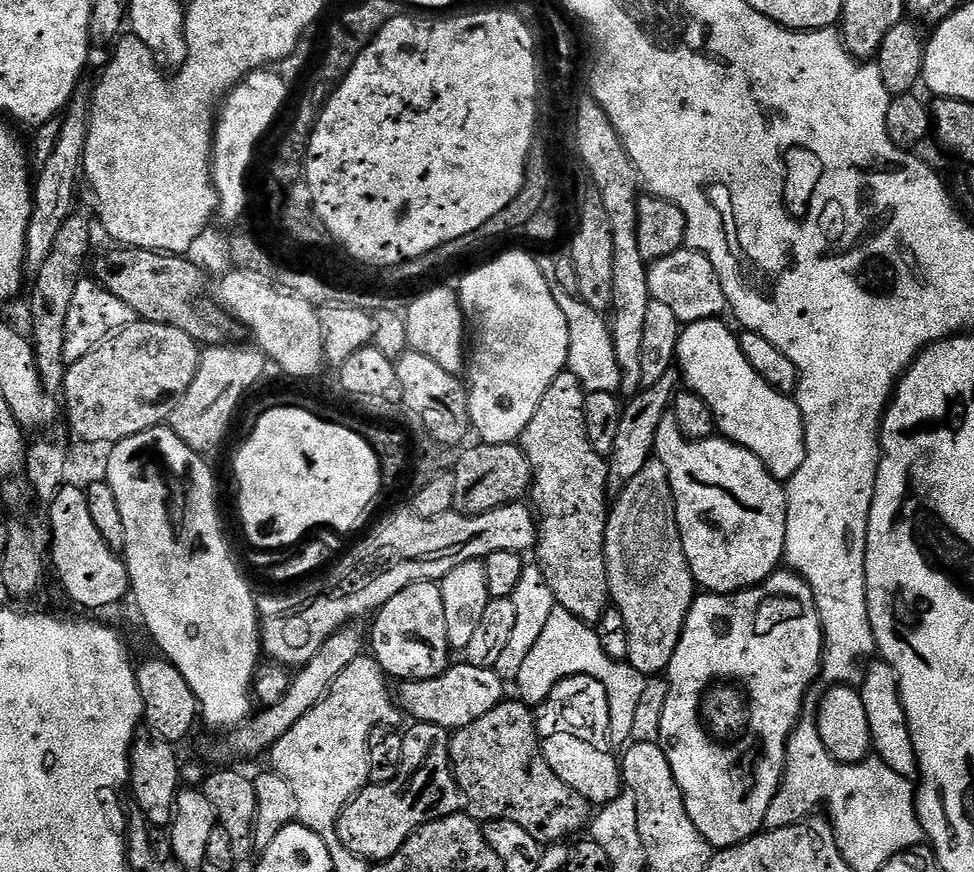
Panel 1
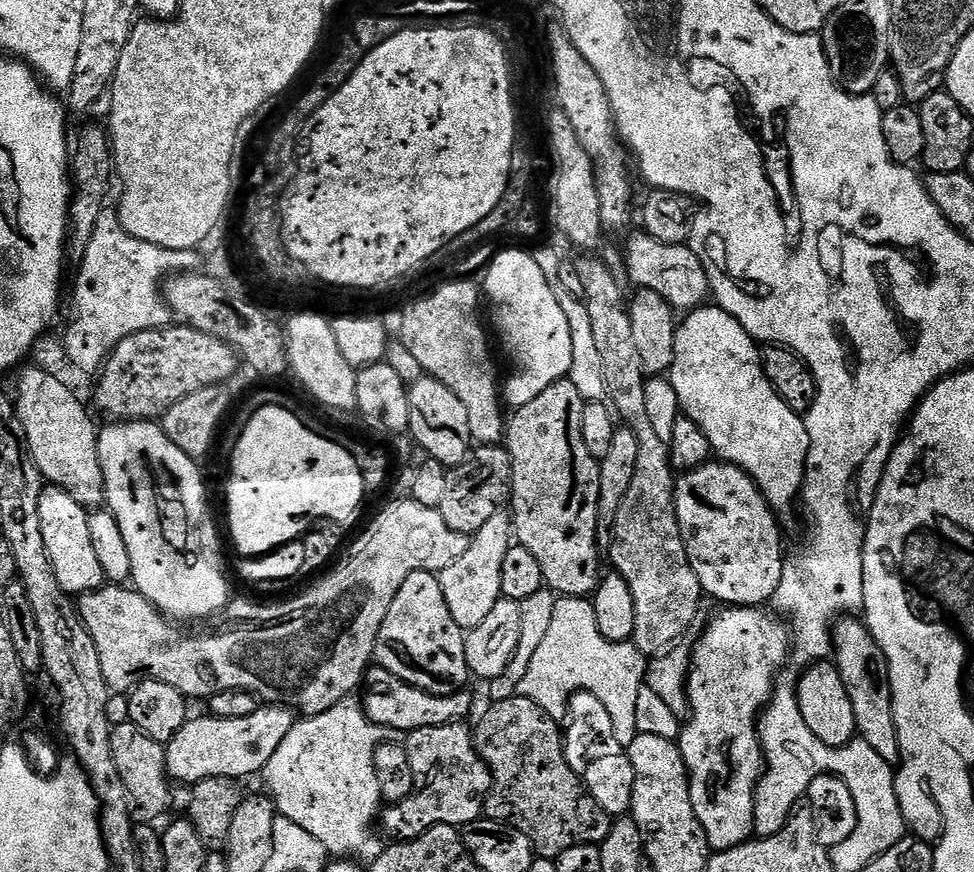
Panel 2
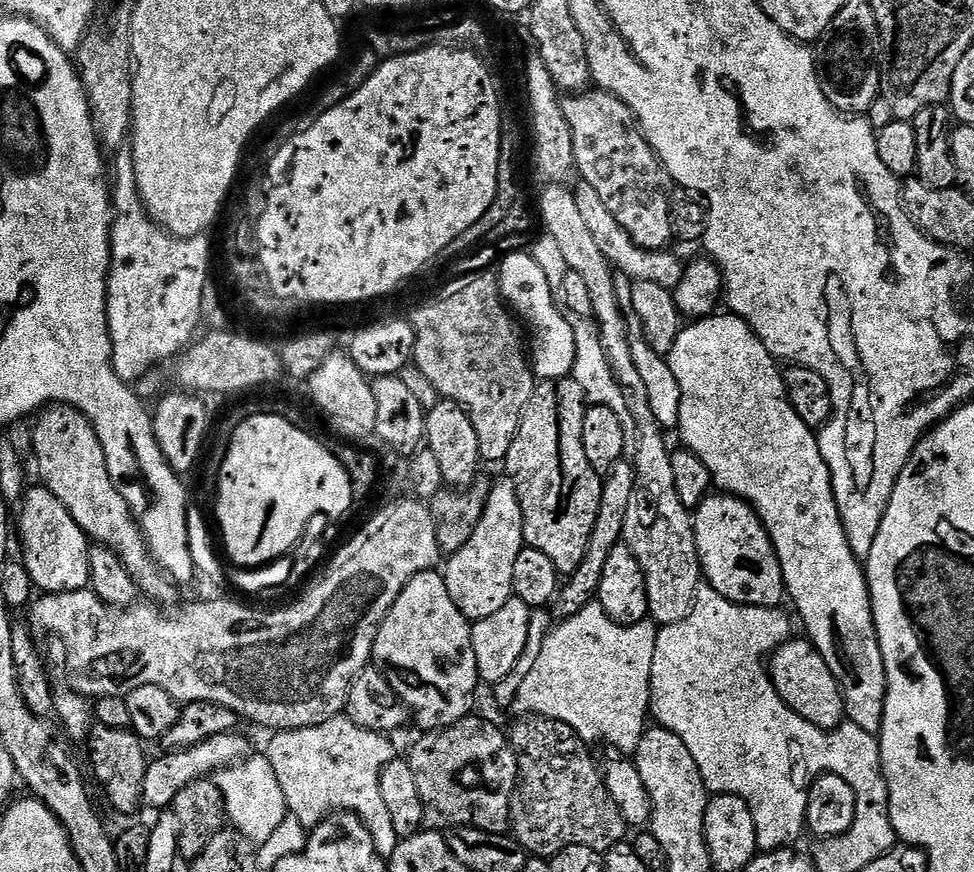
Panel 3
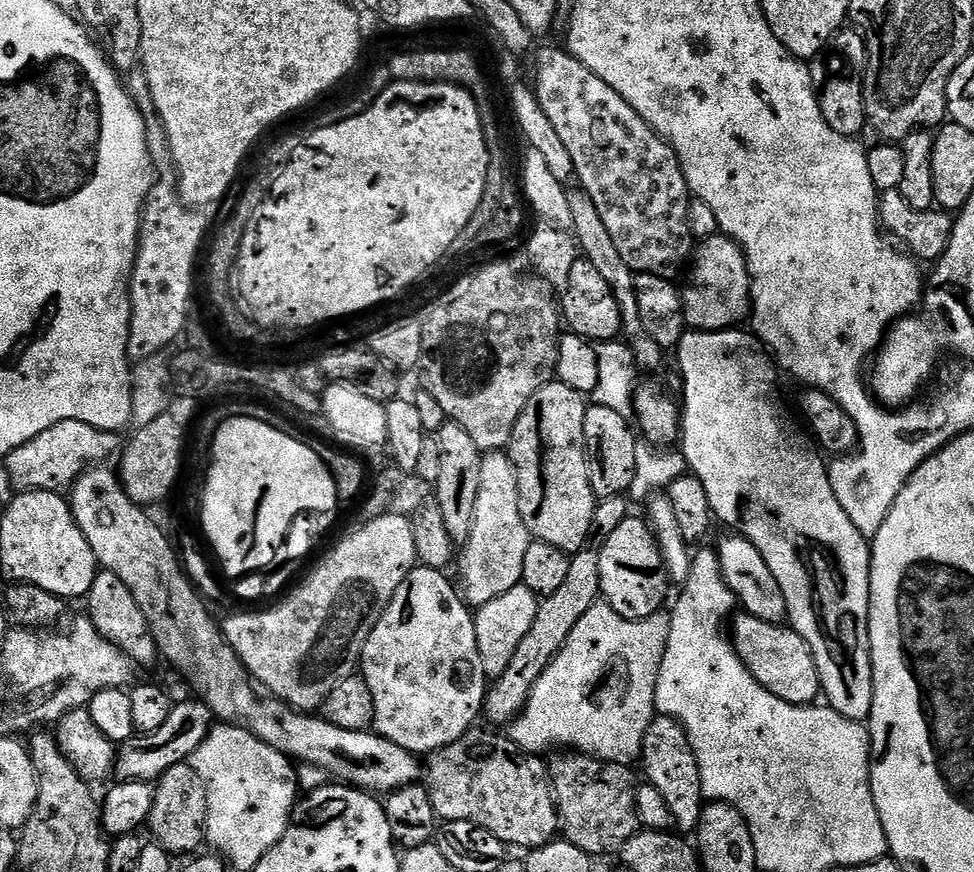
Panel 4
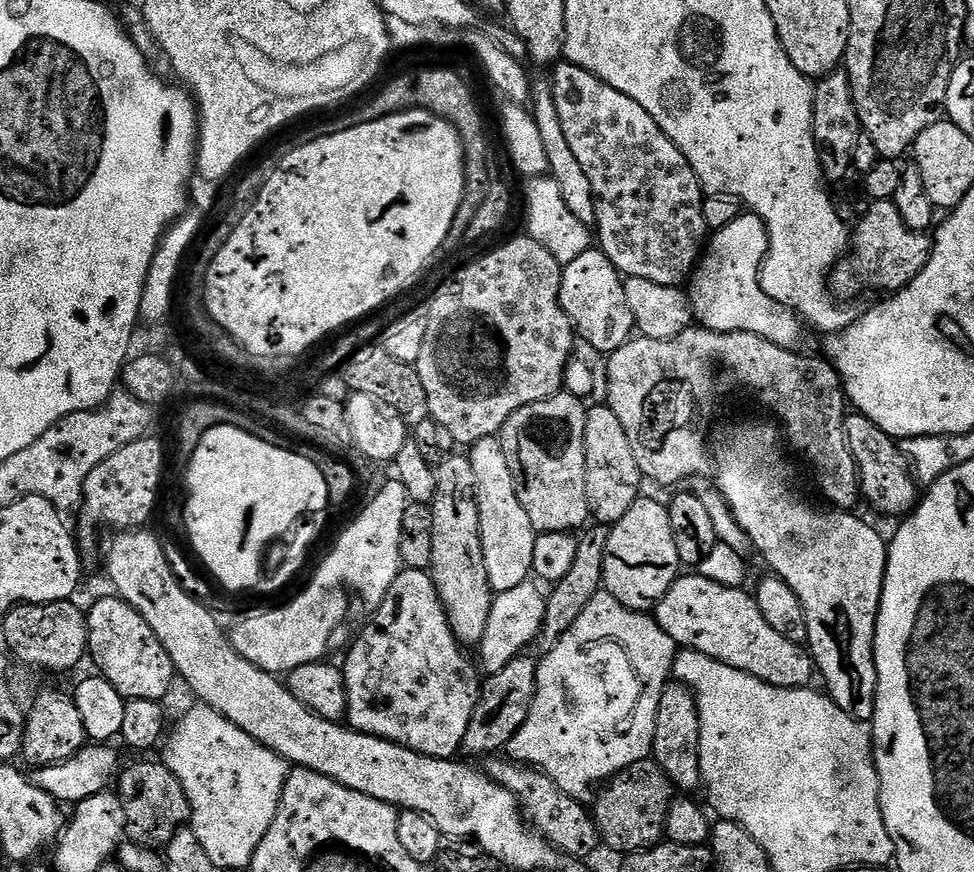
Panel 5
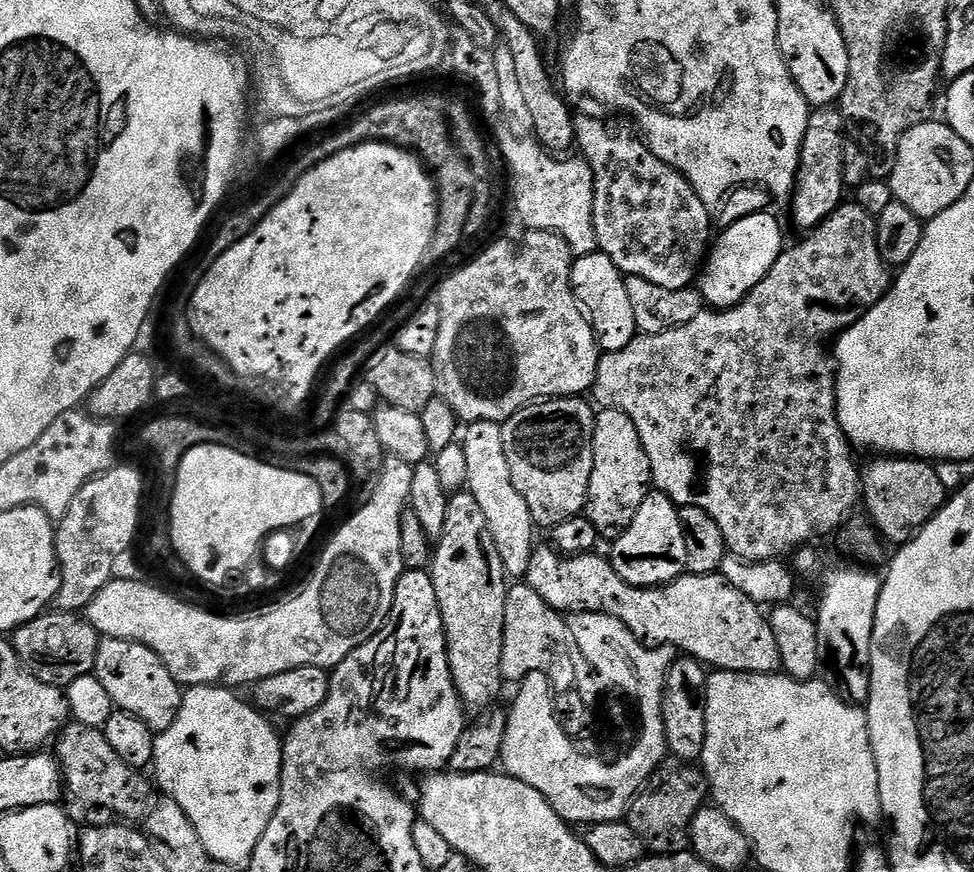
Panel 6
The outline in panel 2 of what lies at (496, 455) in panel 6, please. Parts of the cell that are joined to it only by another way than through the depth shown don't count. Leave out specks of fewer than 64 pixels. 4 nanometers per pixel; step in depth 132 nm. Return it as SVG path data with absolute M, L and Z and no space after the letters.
M507 511L494 514L482 530L478 530L468 541L466 554L455 562L450 562L446 570L439 572L442 595L446 597L446 606L450 606L450 614L454 622L465 630L478 626L494 610L494 606L502 598L502 562L506 558L506 550L514 543L512 518Z

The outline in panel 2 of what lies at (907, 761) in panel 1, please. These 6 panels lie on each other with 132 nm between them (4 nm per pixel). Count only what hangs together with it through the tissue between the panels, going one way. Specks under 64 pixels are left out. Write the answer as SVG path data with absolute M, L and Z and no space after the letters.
M841 618L832 629L834 663L842 674L846 694L850 694L850 706L854 706L856 731L859 739L865 740L867 751L880 755L887 764L896 766L900 763L898 730L894 722L894 698L890 686L888 663L870 634L868 625L860 618Z

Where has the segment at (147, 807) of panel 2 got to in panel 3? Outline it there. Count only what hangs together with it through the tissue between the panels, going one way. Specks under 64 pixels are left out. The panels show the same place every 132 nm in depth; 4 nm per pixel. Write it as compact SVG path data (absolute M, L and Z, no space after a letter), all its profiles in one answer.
M97 723L88 734L86 747L88 747L89 754L92 755L92 772L96 775L97 782L104 787L104 796L112 803L113 810L121 812L124 816L134 815L139 808L142 808L142 789L150 763L150 756L144 753L145 741L128 728L110 729L106 725Z

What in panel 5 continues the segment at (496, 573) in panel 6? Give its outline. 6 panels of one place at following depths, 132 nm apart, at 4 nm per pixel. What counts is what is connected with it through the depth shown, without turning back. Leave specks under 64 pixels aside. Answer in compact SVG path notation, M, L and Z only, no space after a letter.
M448 454L441 459L436 468L436 493L430 511L434 546L430 575L438 590L438 598L446 610L452 633L461 645L479 645L482 634L486 634L486 622L490 618L494 593L490 577L486 575L486 558L482 558L474 466L470 466L467 455Z

